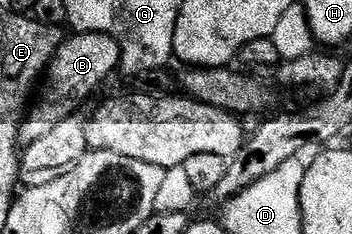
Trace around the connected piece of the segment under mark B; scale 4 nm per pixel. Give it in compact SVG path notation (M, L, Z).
M81 33L73 35L70 39L62 40L57 54L49 62L47 80L44 82L45 90L41 93L41 102L34 104L28 110L27 116L21 123L22 146L35 143L35 139L43 139L43 135L51 132L60 121L66 121L68 117L78 112L77 108L88 99L89 95L109 76L119 69L119 46L113 37L106 33Z

